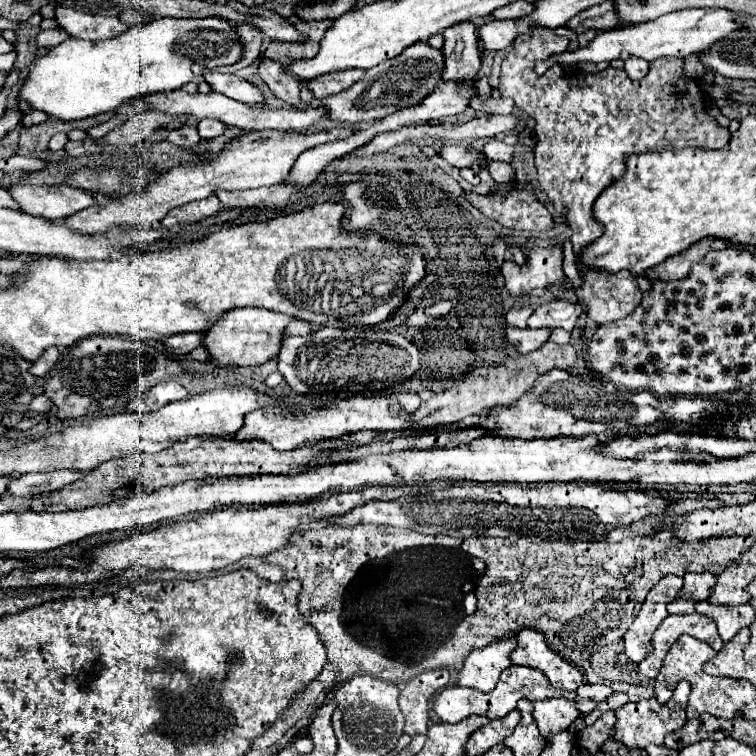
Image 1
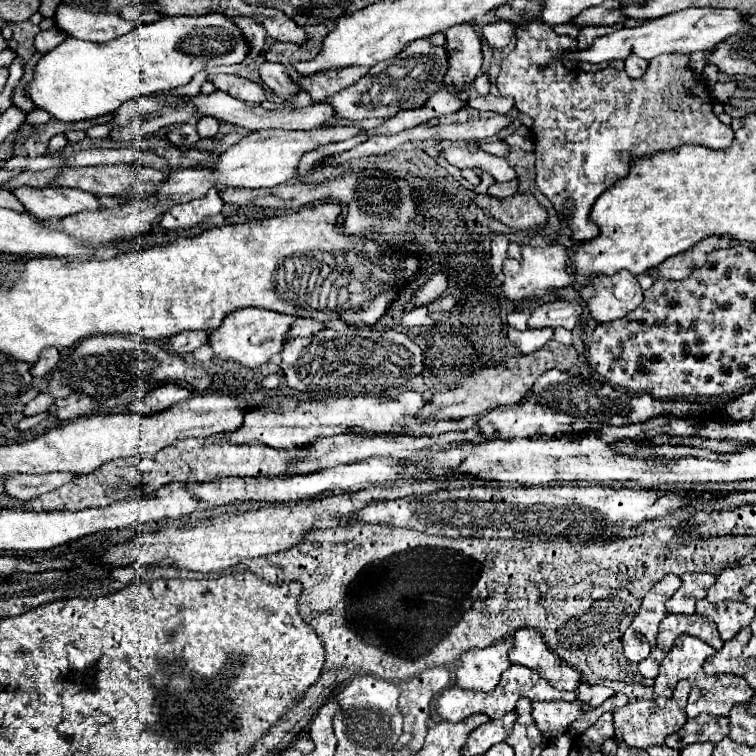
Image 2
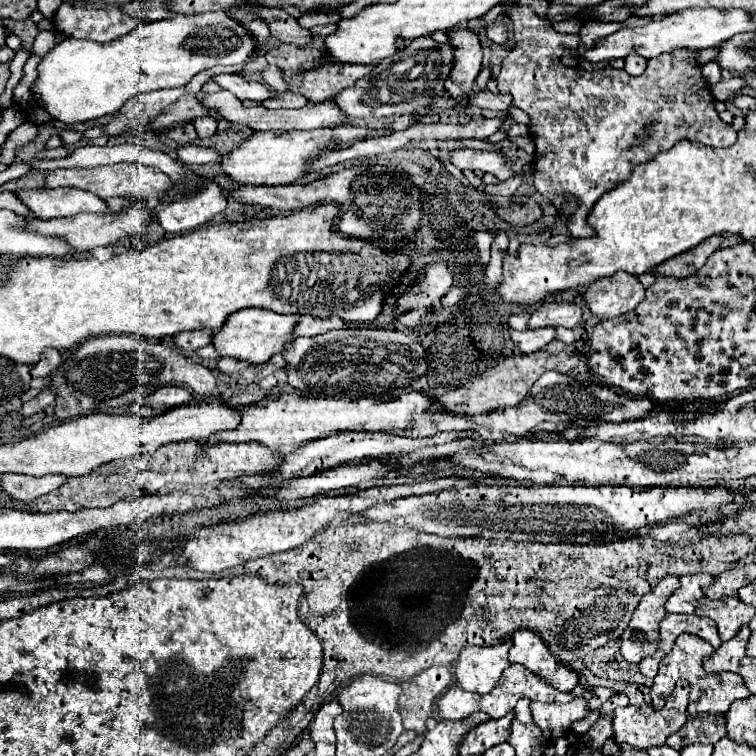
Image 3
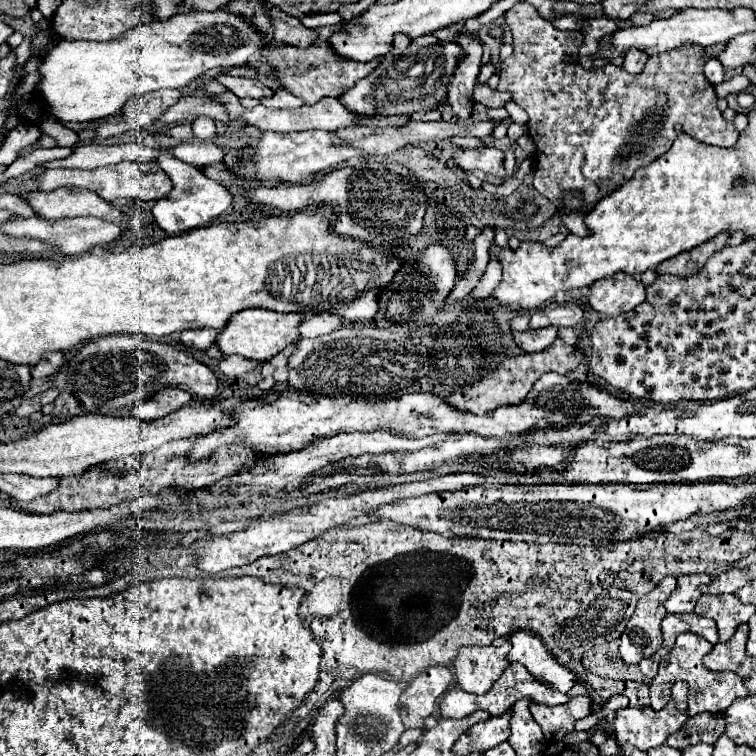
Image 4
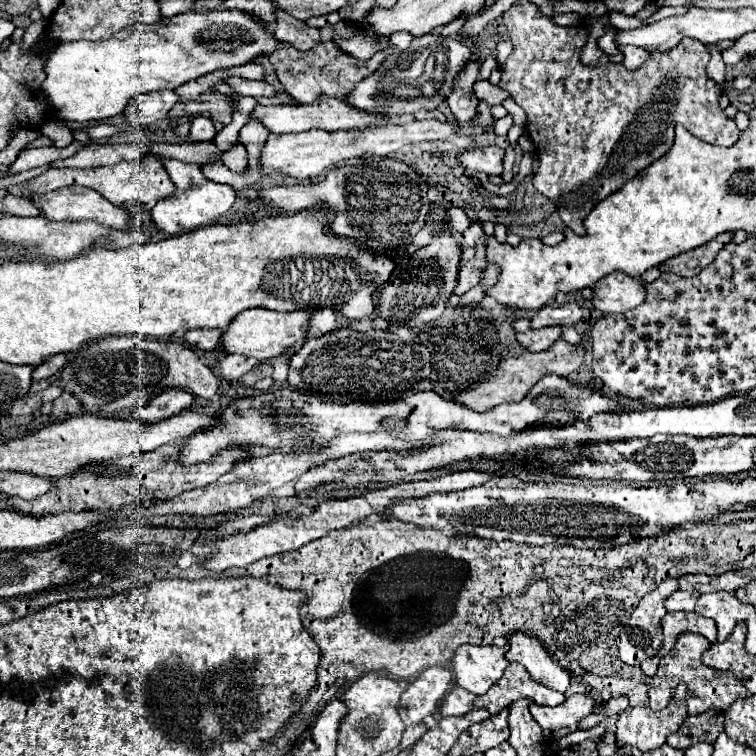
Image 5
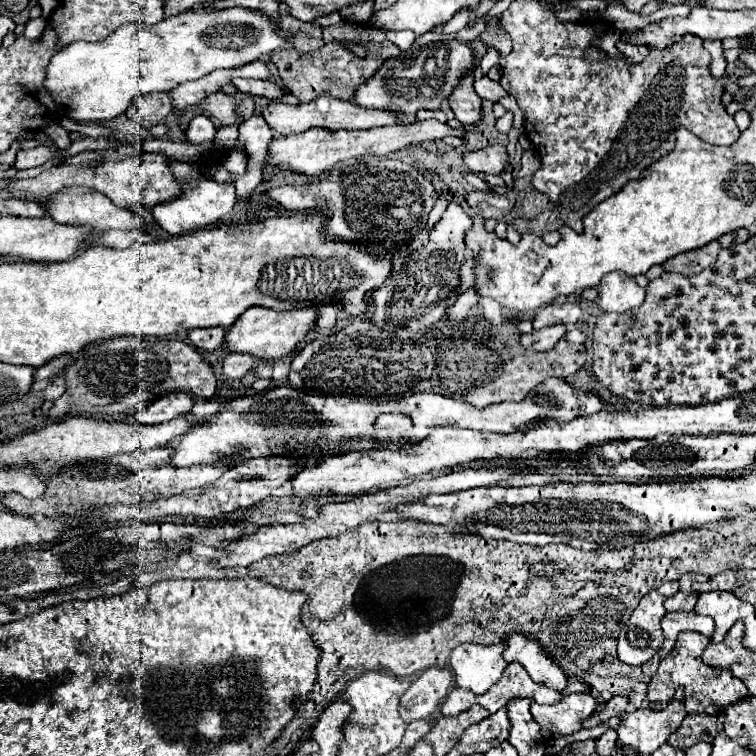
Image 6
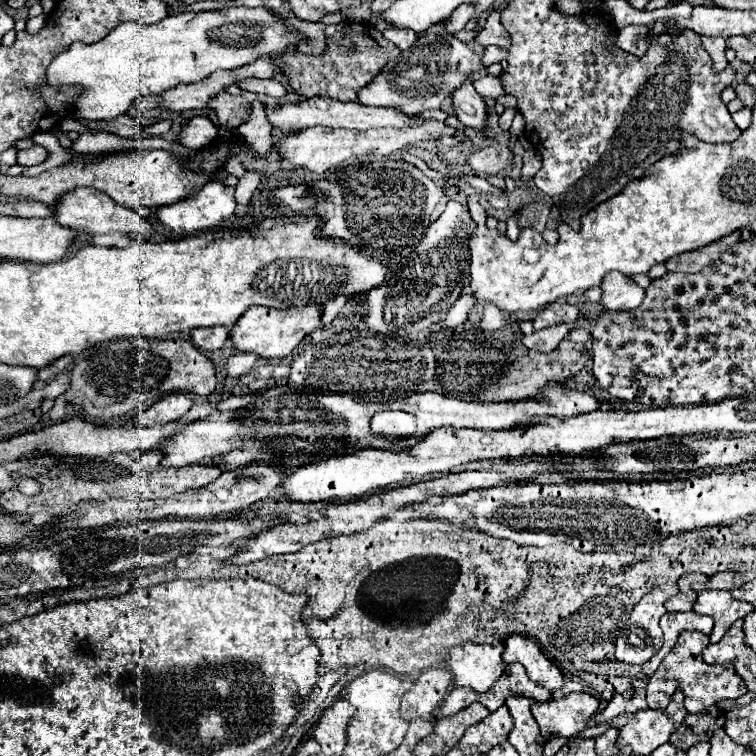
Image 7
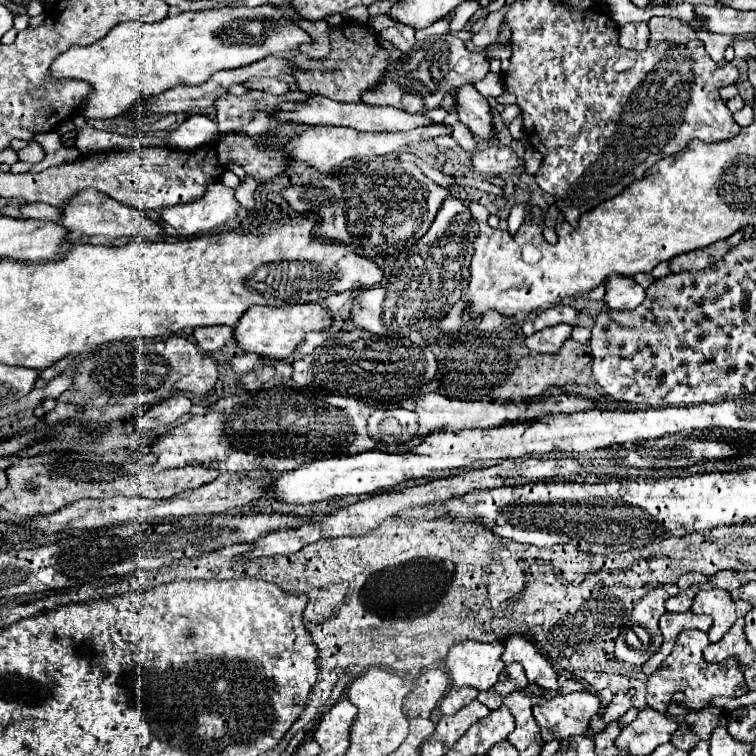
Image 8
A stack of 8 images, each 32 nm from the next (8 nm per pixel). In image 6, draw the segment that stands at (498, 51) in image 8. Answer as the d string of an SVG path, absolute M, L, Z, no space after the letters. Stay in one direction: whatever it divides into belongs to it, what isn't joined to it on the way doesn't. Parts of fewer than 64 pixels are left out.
M490 47L487 53L483 56L483 58L480 61L480 68L482 75L487 76L489 70L492 67L499 65L500 59L501 55L498 52L498 50L494 47Z

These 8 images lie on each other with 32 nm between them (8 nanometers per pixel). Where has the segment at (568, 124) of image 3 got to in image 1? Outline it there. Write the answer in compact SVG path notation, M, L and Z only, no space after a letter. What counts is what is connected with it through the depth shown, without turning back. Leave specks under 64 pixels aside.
M534 28L530 36L518 36L508 56L502 62L500 74L500 92L506 98L512 98L516 106L536 120L536 168L540 188L546 192L548 200L554 204L558 216L568 222L572 228L572 246L576 256L582 250L602 236L602 224L594 220L592 206L600 192L610 186L618 176L624 174L624 158L632 152L642 154L648 150L662 148L724 148L730 142L730 132L720 128L714 118L706 114L704 94L696 82L682 76L682 58L658 58L650 62L650 70L642 80L630 80L626 72L606 68L598 74L564 74L560 66L552 66L544 76L538 76L532 66L536 60L546 60L556 52L568 50L568 40L556 36L554 30Z

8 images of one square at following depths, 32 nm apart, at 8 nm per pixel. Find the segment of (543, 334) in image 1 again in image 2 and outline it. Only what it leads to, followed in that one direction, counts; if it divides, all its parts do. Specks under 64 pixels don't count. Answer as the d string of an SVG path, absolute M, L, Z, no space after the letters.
M508 328L508 338L510 342L522 352L522 354L530 354L538 348L542 348L550 338L552 338L552 328L540 328L540 330L516 330L516 328Z

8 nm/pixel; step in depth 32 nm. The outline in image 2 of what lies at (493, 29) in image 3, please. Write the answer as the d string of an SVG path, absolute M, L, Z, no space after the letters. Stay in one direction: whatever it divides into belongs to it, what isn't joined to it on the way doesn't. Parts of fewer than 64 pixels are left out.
M496 20L492 24L482 26L480 34L484 38L484 42L494 48L494 50L502 50L508 46L508 42L512 40L516 32L516 24L514 22L506 22L506 20Z

